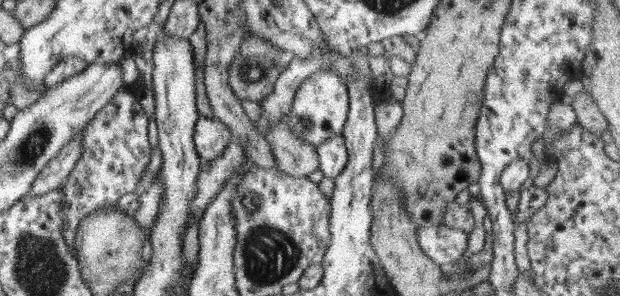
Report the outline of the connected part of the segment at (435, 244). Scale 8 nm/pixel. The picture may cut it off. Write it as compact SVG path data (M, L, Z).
M421 227L416 230L421 250L438 265L449 264L459 260L469 241L468 234L459 228Z

